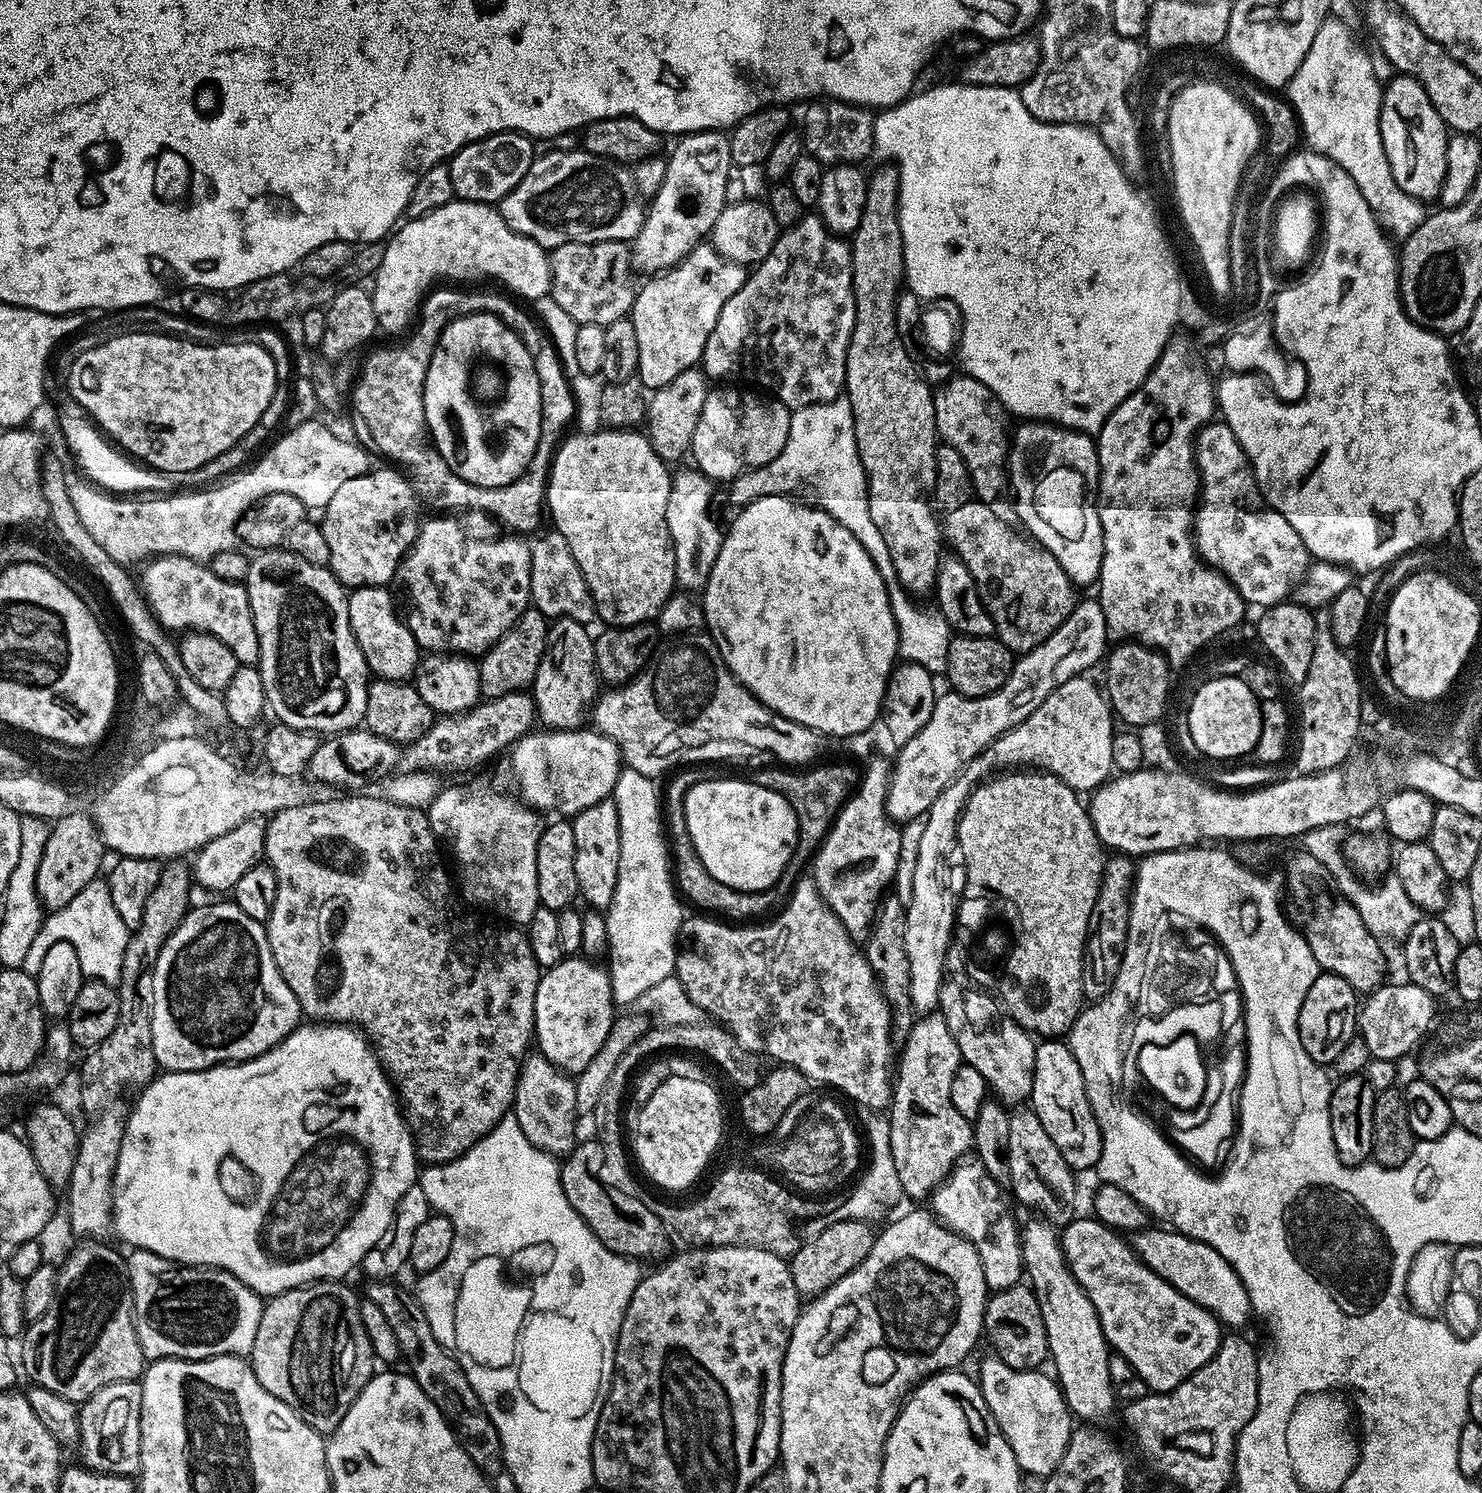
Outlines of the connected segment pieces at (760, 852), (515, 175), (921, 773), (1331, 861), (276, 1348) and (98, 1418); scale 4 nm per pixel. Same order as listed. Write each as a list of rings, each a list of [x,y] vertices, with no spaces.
[[[711,778],[700,781],[685,794],[686,828],[690,834],[694,850],[703,866],[723,885],[736,887],[742,891],[766,891],[775,889],[779,876],[786,870],[796,849],[796,839],[800,827],[794,810],[782,794],[766,786],[758,786],[751,779],[718,780]]]
[[[495,132],[493,136],[470,142],[458,150],[447,161],[455,199],[495,205],[503,196],[510,194],[522,178],[526,178],[526,170],[530,170],[534,159],[532,144],[533,141],[523,132]]]
[[[1081,599],[1076,609],[1064,619],[1062,626],[1058,626],[1058,630],[1050,634],[1050,638],[1034,646],[1034,650],[1023,653],[1013,663],[1010,678],[1006,678],[1006,682],[998,686],[994,694],[961,696],[958,692],[948,690],[945,691],[945,696],[944,693],[937,695],[934,714],[930,714],[930,722],[926,722],[926,726],[922,726],[922,730],[918,730],[918,734],[910,737],[905,744],[899,745],[897,752],[900,753],[897,754],[896,761],[894,759],[891,761],[886,794],[886,810],[889,818],[903,822],[925,815],[930,810],[934,798],[938,798],[938,794],[946,790],[948,783],[960,775],[966,761],[973,760],[978,753],[986,751],[998,737],[1006,734],[1006,730],[1018,726],[1018,722],[1026,722],[1026,718],[1030,718],[1030,714],[1034,714],[1034,710],[1038,710],[1038,706],[1042,706],[1042,702],[1046,702],[1046,698],[1050,698],[1052,691],[1062,686],[1062,682],[1085,675],[1089,671],[1087,668],[1094,667],[1099,660],[1101,663],[1105,659],[1109,644],[1106,614],[1102,614],[1099,599]]]
[[[1333,826],[1330,828],[1315,828],[1309,832],[1306,840],[1310,842],[1310,851],[1314,858],[1318,858],[1320,863],[1324,865],[1329,873],[1336,872],[1336,880],[1340,884],[1344,884],[1338,889],[1339,895],[1345,900],[1349,900],[1356,907],[1358,914],[1364,919],[1366,930],[1370,930],[1370,934],[1374,934],[1381,941],[1396,940],[1403,942],[1408,937],[1412,925],[1418,919],[1418,910],[1413,904],[1401,902],[1399,899],[1391,900],[1388,896],[1383,896],[1380,892],[1371,892],[1371,887],[1365,886],[1354,875],[1351,868],[1346,866],[1346,861],[1342,851],[1341,841],[1345,839],[1346,832],[1343,827]]]
[[[318,1280],[315,1284],[303,1284],[301,1288],[291,1288],[288,1292],[271,1297],[264,1305],[262,1322],[258,1322],[258,1334],[254,1337],[254,1346],[252,1347],[252,1355],[250,1357],[250,1363],[254,1374],[258,1378],[258,1382],[262,1382],[262,1386],[267,1392],[274,1394],[274,1398],[286,1402],[286,1406],[290,1406],[312,1429],[321,1434],[330,1434],[336,1429],[338,1422],[342,1422],[342,1418],[346,1418],[346,1410],[350,1410],[354,1398],[358,1398],[358,1394],[366,1386],[366,1382],[372,1379],[374,1375],[374,1367],[372,1368],[374,1357],[372,1347],[370,1346],[370,1338],[366,1334],[366,1326],[362,1322],[360,1301],[361,1297],[359,1295],[355,1296],[344,1285],[344,1282]]]
[[[134,1380],[126,1382],[114,1382],[110,1386],[102,1386],[79,1405],[80,1410],[80,1442],[78,1451],[82,1459],[83,1467],[91,1468],[93,1472],[105,1472],[111,1476],[135,1477],[140,1471],[140,1447],[142,1446],[142,1394],[140,1384]]]

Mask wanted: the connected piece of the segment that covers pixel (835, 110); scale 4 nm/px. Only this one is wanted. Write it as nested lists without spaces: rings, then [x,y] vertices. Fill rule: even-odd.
[[[816,98],[807,105],[804,112],[804,138],[805,153],[825,166],[837,164],[859,165],[859,160],[873,155],[872,139],[874,138],[874,116],[867,108],[858,104],[848,104],[844,100],[831,98]],[[809,107],[809,108],[808,108]]]

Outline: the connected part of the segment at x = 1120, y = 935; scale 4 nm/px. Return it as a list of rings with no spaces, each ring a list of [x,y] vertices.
[[[1112,854],[1105,859],[1104,876],[1100,880],[1098,898],[1088,923],[1088,941],[1084,943],[1084,973],[1082,986],[1084,999],[1088,1002],[1100,1000],[1110,992],[1126,955],[1126,945],[1130,931],[1128,909],[1130,907],[1130,889],[1134,883],[1134,864],[1123,854]]]

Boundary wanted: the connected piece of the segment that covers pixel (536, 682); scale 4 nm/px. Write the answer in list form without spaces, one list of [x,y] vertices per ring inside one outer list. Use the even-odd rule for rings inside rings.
[[[556,618],[551,621],[548,625],[548,645],[544,648],[544,653],[542,654],[542,662],[538,666],[538,674],[532,680],[530,685],[530,695],[533,700],[536,701],[536,715],[538,717],[539,723],[543,725],[545,729],[548,730],[576,730],[581,727],[580,724],[589,715],[590,709],[595,705],[598,699],[598,693],[602,688],[602,681],[596,670],[596,645],[594,643],[593,633],[588,633],[589,629],[583,624],[574,622],[570,618]]]

